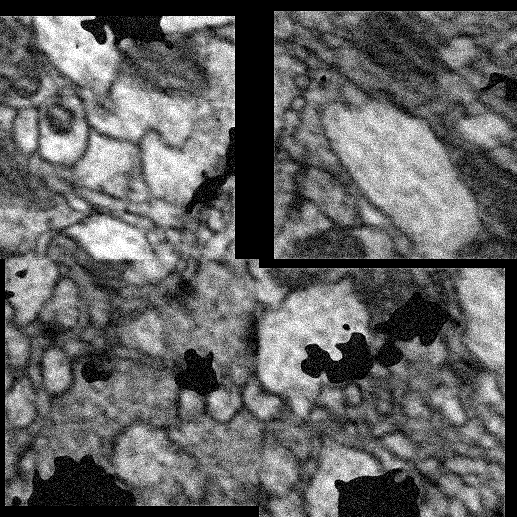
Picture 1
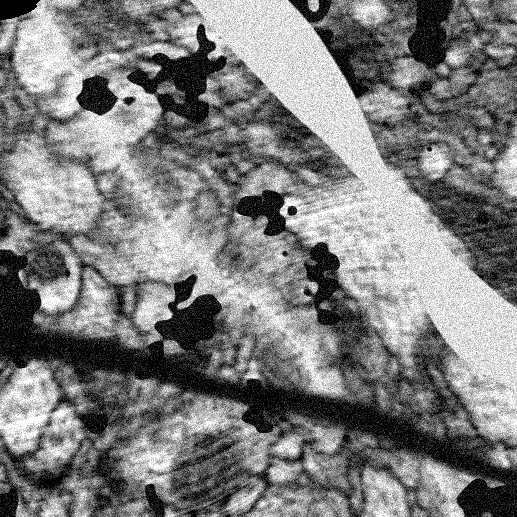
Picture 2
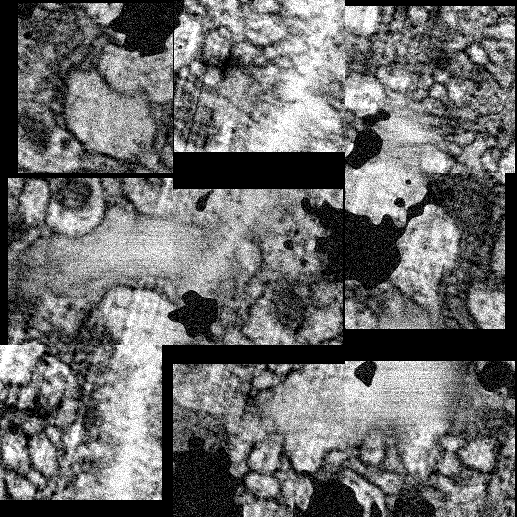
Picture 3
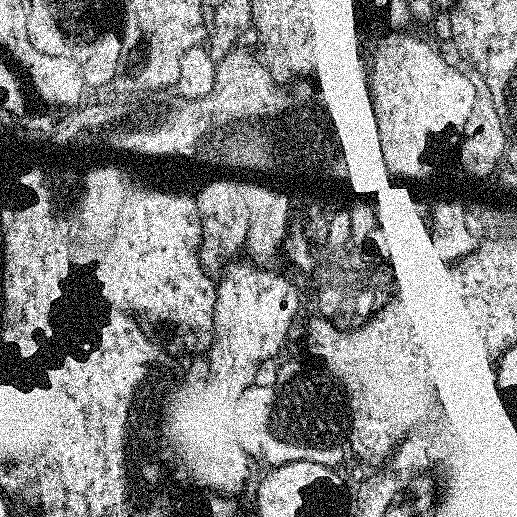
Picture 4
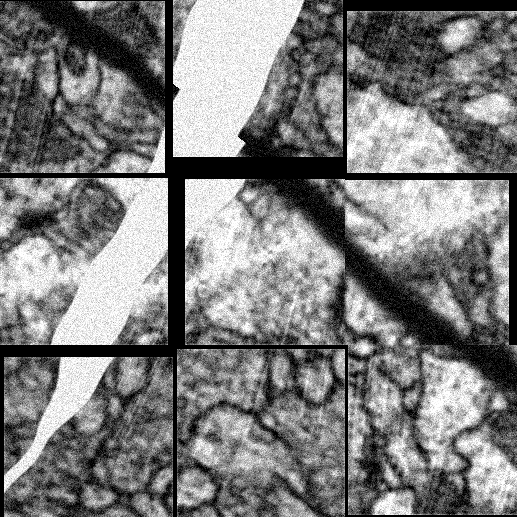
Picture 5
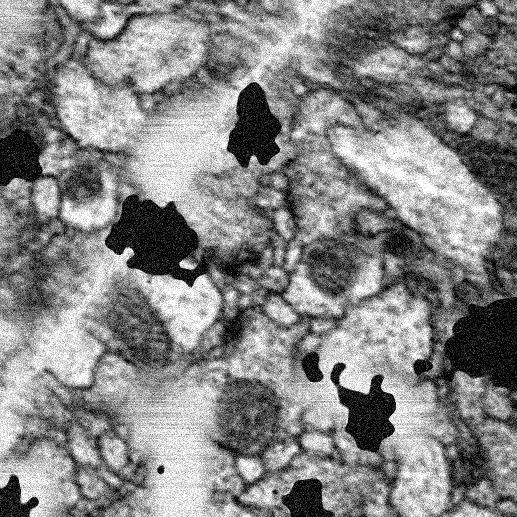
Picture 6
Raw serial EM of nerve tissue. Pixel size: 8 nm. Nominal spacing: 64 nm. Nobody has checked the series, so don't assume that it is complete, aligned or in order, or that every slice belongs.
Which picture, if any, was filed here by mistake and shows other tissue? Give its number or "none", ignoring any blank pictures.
4

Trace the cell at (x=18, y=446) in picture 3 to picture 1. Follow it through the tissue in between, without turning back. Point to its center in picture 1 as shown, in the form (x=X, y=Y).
(x=16, y=346)

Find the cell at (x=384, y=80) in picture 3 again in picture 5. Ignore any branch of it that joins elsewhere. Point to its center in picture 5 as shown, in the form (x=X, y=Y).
(x=457, y=35)

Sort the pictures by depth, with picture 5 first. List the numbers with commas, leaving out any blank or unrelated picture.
5, 1, 2, 6, 3

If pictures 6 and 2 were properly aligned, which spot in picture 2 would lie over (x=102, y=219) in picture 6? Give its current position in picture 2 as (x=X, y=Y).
(x=67, y=303)

